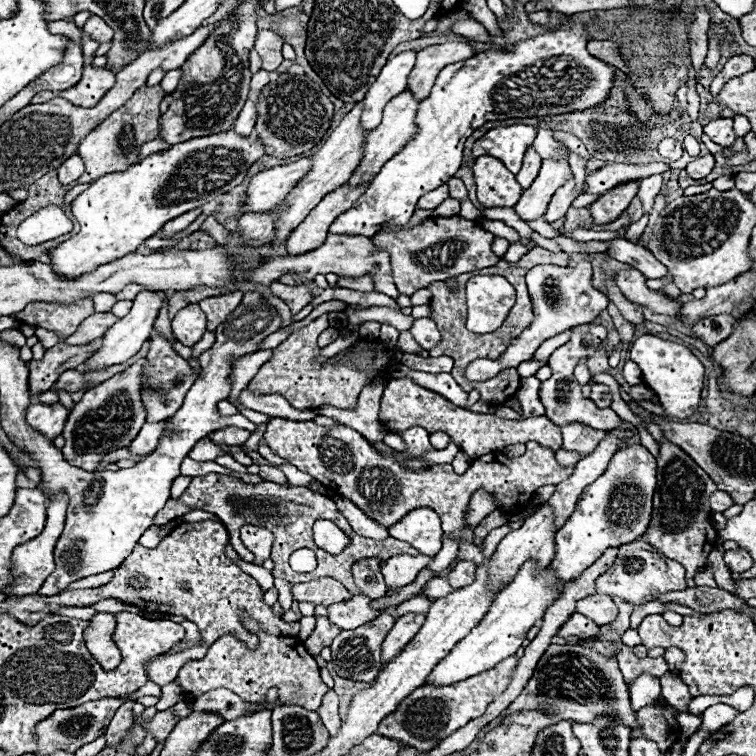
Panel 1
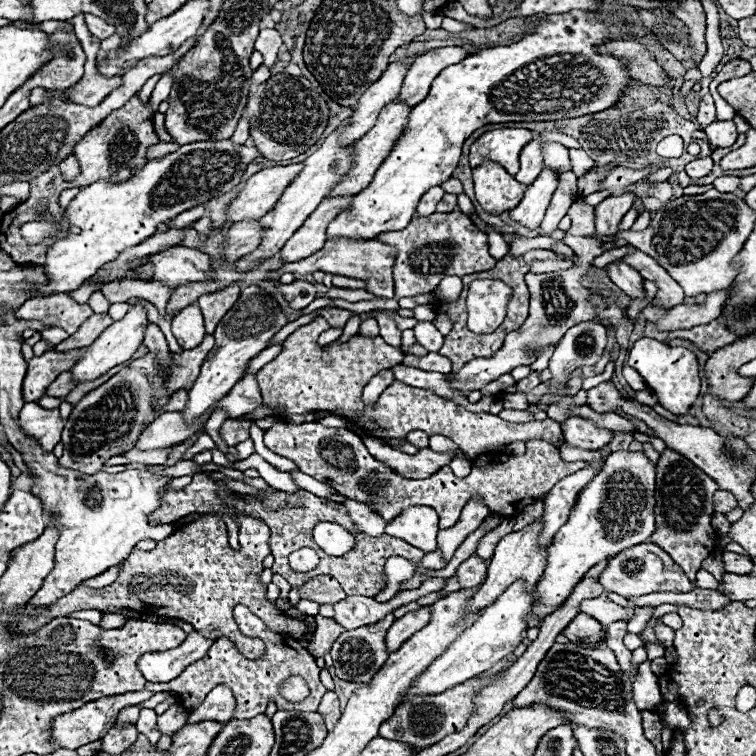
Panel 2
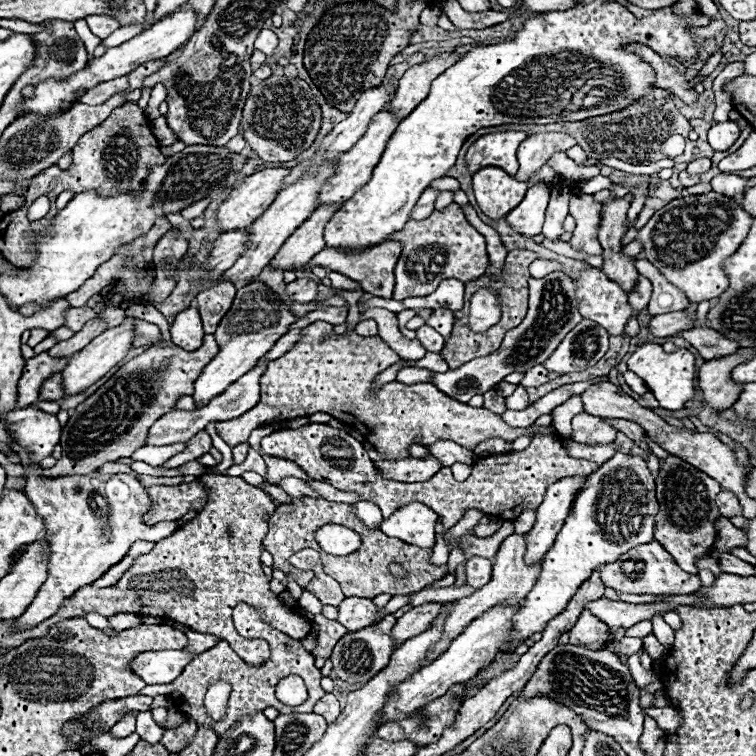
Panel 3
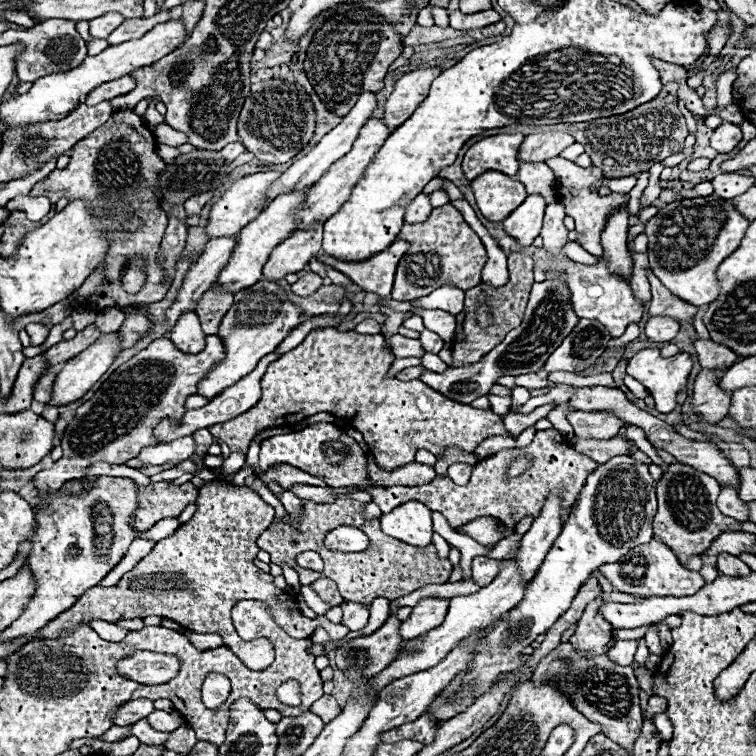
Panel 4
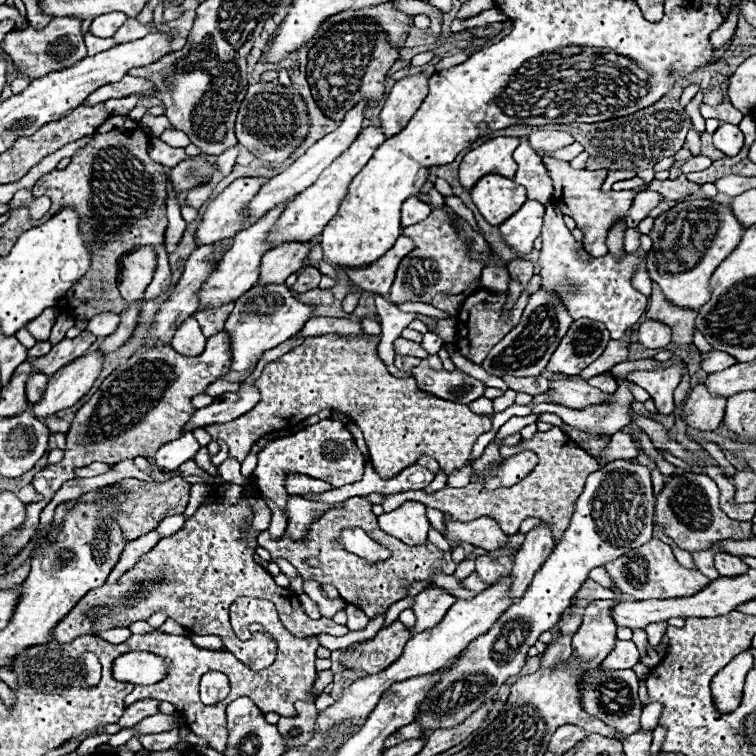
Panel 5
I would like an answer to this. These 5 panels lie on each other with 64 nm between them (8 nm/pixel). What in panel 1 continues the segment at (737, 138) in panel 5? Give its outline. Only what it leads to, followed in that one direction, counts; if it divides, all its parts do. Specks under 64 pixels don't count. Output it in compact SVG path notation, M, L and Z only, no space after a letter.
M720 118L720 120L712 120L710 124L704 126L704 134L710 136L712 142L720 144L720 146L730 146L736 138L734 130L732 130L732 118Z

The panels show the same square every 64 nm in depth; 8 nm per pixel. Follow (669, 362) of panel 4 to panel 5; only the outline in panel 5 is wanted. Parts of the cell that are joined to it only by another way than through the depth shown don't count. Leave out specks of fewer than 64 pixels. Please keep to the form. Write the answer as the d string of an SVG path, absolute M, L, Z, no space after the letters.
M666 368L656 372L632 372L628 374L628 380L642 386L654 400L660 414L670 414L674 410L674 390L680 384L680 368Z

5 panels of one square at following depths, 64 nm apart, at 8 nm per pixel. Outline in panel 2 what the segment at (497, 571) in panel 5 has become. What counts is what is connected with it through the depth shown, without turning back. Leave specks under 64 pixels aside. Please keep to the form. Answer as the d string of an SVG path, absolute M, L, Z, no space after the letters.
M470 556L466 562L462 562L458 566L456 576L458 576L462 588L478 588L486 580L486 570L488 570L486 560L482 560L478 556Z

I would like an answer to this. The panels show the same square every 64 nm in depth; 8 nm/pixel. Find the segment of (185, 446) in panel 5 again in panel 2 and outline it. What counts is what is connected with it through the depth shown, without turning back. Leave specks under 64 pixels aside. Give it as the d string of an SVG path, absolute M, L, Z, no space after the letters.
M130 450L126 454L122 454L124 458L128 458L130 462L142 462L142 464L164 464L166 458L170 456L170 450Z

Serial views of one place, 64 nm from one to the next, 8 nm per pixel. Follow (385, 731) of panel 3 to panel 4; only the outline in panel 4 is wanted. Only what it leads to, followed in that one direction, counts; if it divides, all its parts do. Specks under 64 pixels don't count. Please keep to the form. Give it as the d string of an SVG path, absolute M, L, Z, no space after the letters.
M422 714L418 720L402 724L400 728L394 728L392 732L384 732L382 742L386 744L394 744L400 740L418 740L422 744L430 744L434 740L434 732L436 732L438 724L430 720L428 714Z

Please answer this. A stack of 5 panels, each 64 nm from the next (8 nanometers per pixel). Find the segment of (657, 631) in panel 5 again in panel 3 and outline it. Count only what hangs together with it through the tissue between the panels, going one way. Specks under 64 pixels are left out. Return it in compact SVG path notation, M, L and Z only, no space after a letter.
M648 634L648 636L644 638L644 648L646 648L646 652L650 654L650 658L654 658L654 660L658 660L658 658L662 658L662 656L666 654L664 646L656 640L654 634Z

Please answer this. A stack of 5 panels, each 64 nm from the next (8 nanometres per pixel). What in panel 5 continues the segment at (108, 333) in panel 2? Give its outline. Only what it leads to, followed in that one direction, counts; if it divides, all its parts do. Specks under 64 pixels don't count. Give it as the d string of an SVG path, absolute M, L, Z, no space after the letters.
M90 348L86 356L74 360L66 368L60 368L54 376L48 378L48 386L42 398L34 404L28 404L28 412L38 420L44 420L60 410L74 406L94 384L102 370L104 354L96 348Z

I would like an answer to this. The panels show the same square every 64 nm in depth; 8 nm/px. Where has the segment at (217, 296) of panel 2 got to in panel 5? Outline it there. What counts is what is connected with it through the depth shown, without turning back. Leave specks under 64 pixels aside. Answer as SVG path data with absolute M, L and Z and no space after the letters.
M228 302L228 304L220 306L218 310L202 310L202 312L196 312L194 316L200 322L204 336L214 336L216 332L222 332L224 330L224 320L230 316L232 308L234 308L234 302Z

